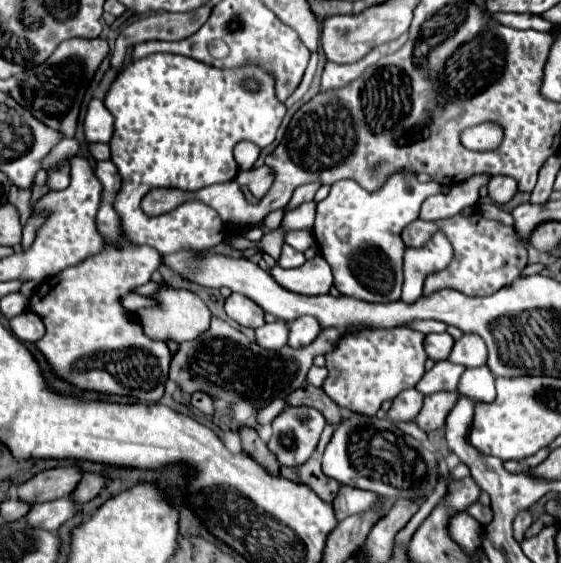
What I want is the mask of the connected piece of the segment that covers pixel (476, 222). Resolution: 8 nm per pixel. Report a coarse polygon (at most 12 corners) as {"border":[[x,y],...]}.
{"border":[[455,214],[415,220],[405,246],[441,228],[453,244],[445,270],[423,294],[455,288],[489,296],[527,266],[527,244],[511,226]]}

